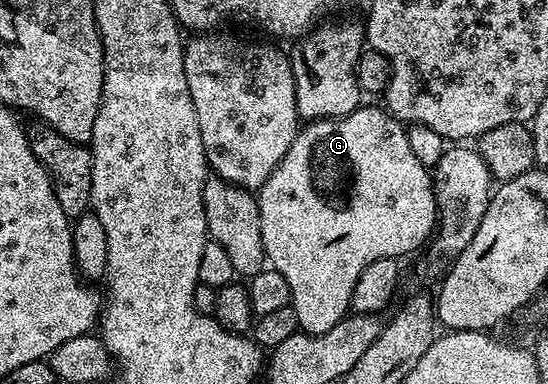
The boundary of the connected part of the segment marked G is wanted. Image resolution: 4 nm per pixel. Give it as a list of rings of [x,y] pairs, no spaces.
[[[360,106],[352,114],[340,118],[312,120],[303,123],[298,129],[292,146],[288,146],[288,154],[284,154],[284,158],[278,163],[276,170],[272,170],[270,177],[262,183],[261,188],[257,189],[256,192],[266,259],[269,267],[275,268],[280,274],[284,274],[290,291],[289,307],[294,309],[299,329],[310,336],[319,336],[332,330],[332,326],[339,324],[348,315],[352,308],[352,294],[356,290],[358,276],[364,274],[364,270],[368,266],[372,266],[372,262],[403,258],[402,256],[416,251],[418,247],[421,249],[431,239],[436,228],[438,207],[434,201],[434,181],[428,169],[416,159],[416,154],[412,154],[412,146],[408,146],[407,125],[390,115],[385,107],[366,107]]]

